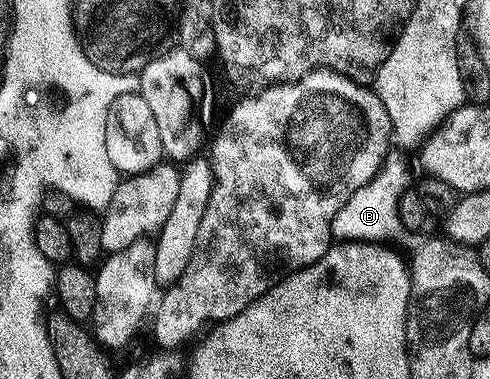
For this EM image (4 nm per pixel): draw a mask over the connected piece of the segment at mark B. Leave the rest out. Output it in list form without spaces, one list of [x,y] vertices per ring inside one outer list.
[[[387,160],[383,168],[378,170],[377,175],[369,183],[370,189],[360,187],[362,193],[355,191],[358,197],[347,199],[344,207],[334,217],[338,225],[330,224],[330,232],[336,237],[342,233],[337,240],[342,243],[352,241],[373,241],[375,243],[398,243],[408,237],[408,230],[404,227],[402,217],[398,213],[398,203],[402,200],[402,194],[411,188],[410,173],[398,161]]]

